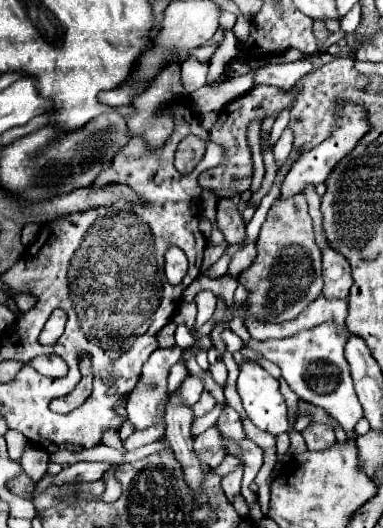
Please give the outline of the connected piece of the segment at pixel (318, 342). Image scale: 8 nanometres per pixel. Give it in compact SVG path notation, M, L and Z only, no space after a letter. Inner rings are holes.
M332 321L322 323L314 329L300 331L286 339L268 339L268 341L256 341L250 339L244 343L236 333L222 331L222 341L226 343L226 349L230 353L240 351L244 345L258 351L264 359L272 361L280 367L282 377L286 379L288 387L306 403L324 409L328 415L336 417L336 421L344 427L348 433L360 419L362 419L362 405L354 393L352 377L350 377L350 365L344 357L344 345L352 337L352 333L344 329L336 329Z

